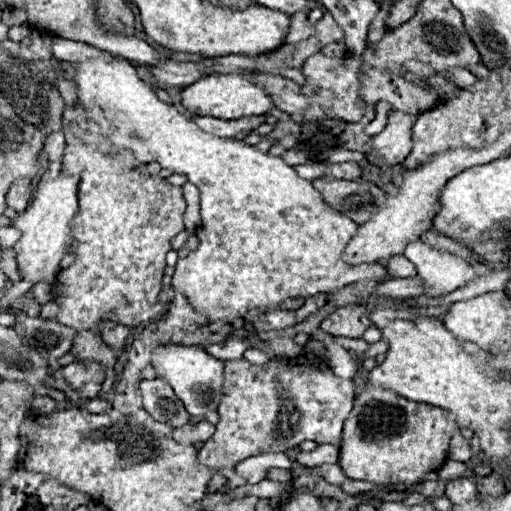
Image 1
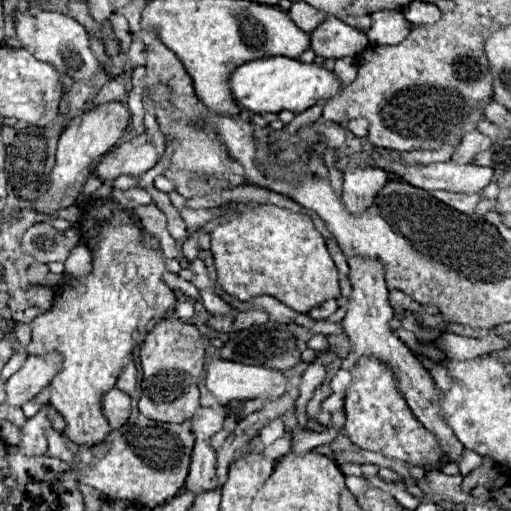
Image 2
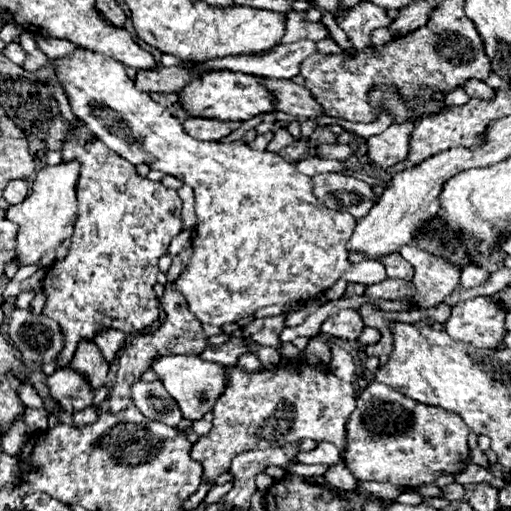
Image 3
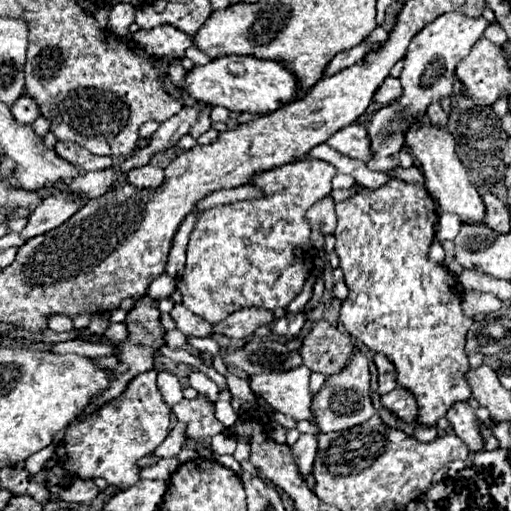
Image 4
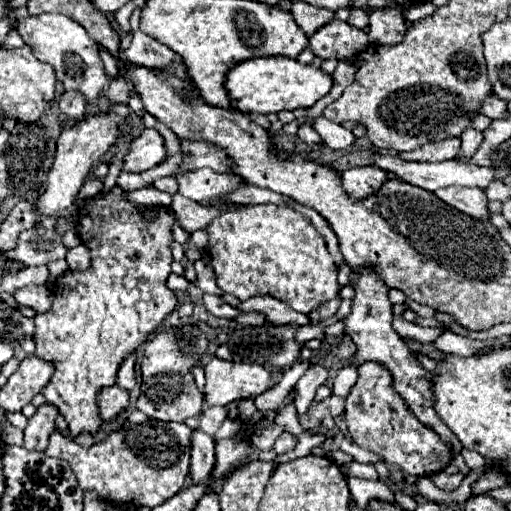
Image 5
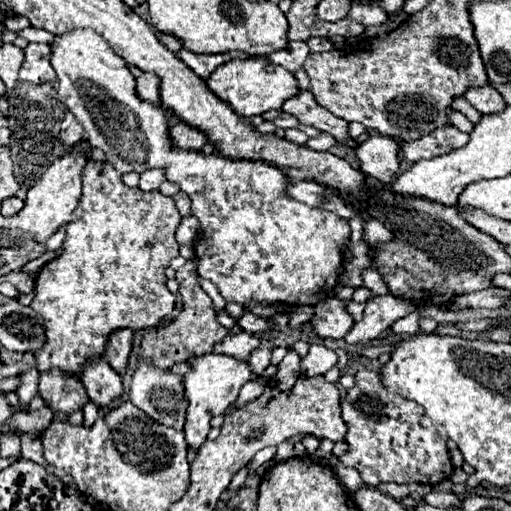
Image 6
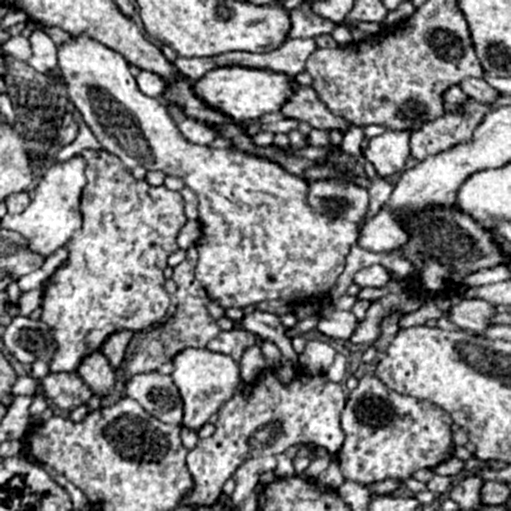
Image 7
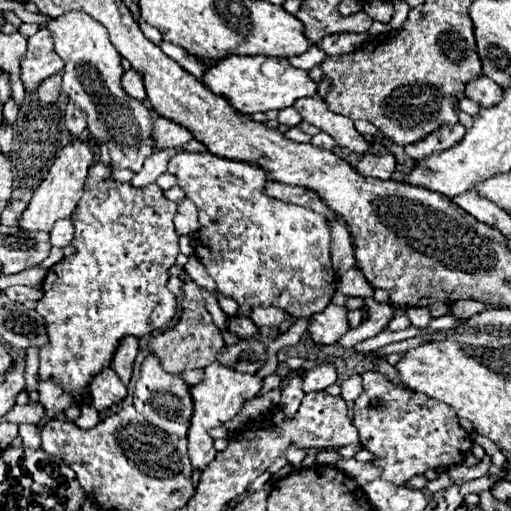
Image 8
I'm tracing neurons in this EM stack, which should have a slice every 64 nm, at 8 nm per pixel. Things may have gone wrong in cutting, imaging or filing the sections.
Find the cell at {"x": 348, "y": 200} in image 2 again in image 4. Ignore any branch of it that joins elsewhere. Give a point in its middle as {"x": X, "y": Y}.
{"x": 149, "y": 176}

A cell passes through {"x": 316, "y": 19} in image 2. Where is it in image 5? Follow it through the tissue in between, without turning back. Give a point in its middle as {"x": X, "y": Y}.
{"x": 309, "y": 18}

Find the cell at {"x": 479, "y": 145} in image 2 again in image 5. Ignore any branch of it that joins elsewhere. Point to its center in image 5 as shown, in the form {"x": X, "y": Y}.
{"x": 471, "y": 138}

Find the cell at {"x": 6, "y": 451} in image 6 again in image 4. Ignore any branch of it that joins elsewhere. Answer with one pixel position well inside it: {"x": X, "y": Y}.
{"x": 501, "y": 432}

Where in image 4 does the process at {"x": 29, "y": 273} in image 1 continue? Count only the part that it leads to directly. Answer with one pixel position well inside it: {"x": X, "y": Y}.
{"x": 445, "y": 179}

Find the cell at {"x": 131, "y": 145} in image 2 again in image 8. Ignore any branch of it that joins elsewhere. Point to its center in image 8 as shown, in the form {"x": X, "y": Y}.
{"x": 167, "y": 135}

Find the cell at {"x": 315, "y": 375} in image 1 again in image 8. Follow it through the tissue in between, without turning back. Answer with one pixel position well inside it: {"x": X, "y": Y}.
{"x": 321, "y": 423}

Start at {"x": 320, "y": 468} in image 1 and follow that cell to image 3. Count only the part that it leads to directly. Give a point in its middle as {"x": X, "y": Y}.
{"x": 338, "y": 476}

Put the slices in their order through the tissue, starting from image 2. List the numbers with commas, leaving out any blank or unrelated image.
2, 5, 4, 8, 6, 7, 3, 1

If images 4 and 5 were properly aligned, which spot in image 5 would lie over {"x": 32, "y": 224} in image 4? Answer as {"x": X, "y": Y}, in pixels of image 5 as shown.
{"x": 488, "y": 209}

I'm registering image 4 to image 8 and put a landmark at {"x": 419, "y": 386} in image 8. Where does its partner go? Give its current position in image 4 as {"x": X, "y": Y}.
{"x": 99, "y": 393}

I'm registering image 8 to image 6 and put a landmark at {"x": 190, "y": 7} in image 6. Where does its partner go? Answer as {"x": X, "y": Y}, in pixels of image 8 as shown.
{"x": 178, "y": 3}

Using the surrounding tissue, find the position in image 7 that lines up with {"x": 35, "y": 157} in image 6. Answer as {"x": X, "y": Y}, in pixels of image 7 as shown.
{"x": 39, "y": 151}

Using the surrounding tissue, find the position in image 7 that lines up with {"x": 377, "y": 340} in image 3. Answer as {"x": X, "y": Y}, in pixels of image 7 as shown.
{"x": 373, "y": 338}

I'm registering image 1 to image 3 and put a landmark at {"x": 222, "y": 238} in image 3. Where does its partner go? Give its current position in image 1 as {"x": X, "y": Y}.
{"x": 225, "y": 234}

